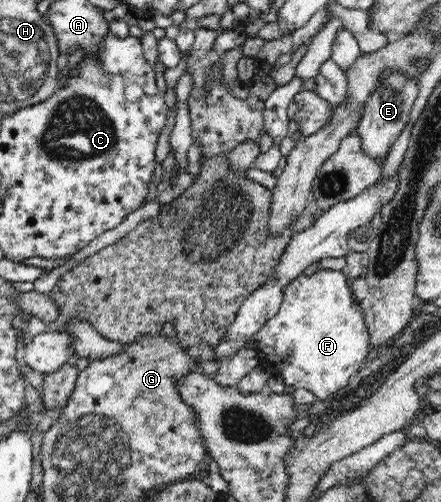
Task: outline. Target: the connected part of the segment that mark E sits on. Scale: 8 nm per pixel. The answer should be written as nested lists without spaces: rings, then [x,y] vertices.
[[[391,73],[387,77],[383,75],[383,79],[379,79],[375,91],[362,107],[363,117],[355,131],[361,138],[361,148],[365,154],[381,162],[385,161],[393,142],[405,127],[409,127],[408,122],[419,89],[419,82],[403,73]]]

